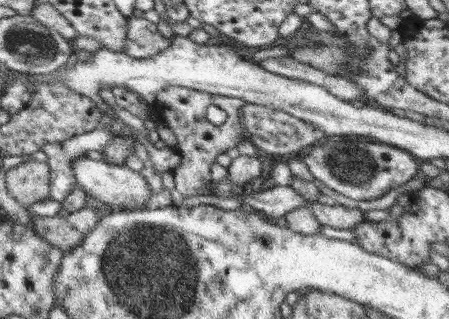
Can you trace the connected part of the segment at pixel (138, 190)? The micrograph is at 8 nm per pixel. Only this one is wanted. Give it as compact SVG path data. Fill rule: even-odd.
M85 155L75 158L71 162L71 169L77 186L99 202L108 204L113 211L118 211L119 206L127 206L130 210L138 207L138 210L142 210L151 196L146 179L141 173L131 170L126 165L109 165L107 162L93 160Z

